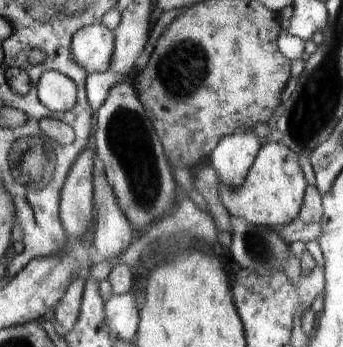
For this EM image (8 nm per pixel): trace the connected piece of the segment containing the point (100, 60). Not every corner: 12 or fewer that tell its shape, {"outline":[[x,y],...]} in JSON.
{"outline":[[91,24],[73,36],[85,75],[108,72],[114,34]]}

